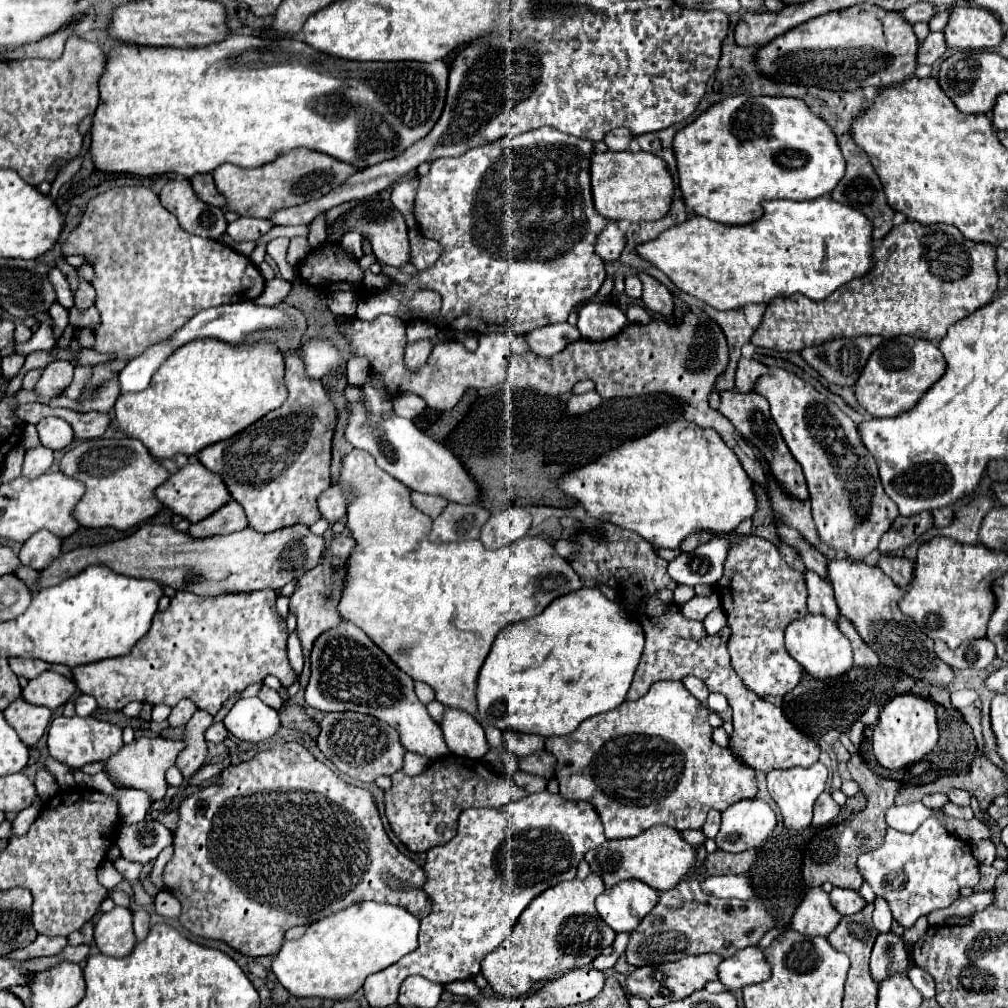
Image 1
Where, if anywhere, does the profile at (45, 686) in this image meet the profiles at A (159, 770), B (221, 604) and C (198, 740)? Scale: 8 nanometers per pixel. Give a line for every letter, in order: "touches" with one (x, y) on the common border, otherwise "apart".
A: apart
B: touches (76, 685)
C: apart

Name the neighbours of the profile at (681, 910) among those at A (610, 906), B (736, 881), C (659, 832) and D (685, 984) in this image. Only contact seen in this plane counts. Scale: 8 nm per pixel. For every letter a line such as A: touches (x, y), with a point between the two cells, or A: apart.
A: touches (648, 912)
B: touches (721, 897)
C: touches (675, 885)
D: touches (681, 958)

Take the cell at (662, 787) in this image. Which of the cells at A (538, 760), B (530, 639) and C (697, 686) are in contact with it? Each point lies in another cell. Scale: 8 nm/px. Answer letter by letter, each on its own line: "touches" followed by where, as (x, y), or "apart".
A: touches (555, 760)
B: touches (585, 719)
C: touches (691, 693)

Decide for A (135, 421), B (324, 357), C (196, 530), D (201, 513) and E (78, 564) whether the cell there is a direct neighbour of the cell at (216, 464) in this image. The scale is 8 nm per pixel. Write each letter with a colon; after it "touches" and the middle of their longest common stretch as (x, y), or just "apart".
A: touches (258, 418)
B: touches (304, 367)
C: touches (243, 510)
D: touches (218, 475)
E: touches (278, 528)

